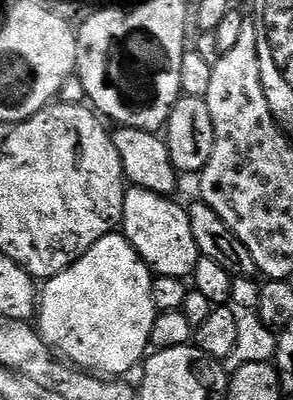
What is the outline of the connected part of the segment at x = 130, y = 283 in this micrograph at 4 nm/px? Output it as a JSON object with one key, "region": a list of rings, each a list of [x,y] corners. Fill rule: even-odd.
{"region":[[[112,234],[101,238],[96,242],[90,250],[81,258],[77,258],[77,262],[73,262],[65,270],[61,270],[61,274],[54,276],[52,280],[46,281],[42,285],[39,293],[39,306],[37,309],[37,331],[39,337],[47,343],[68,365],[74,366],[82,371],[98,374],[104,378],[123,378],[126,372],[131,372],[140,367],[144,363],[145,357],[151,348],[151,331],[153,330],[153,322],[157,315],[157,309],[153,302],[153,290],[151,282],[153,273],[142,258],[137,254],[137,250],[133,247],[127,237],[122,234]]]}

